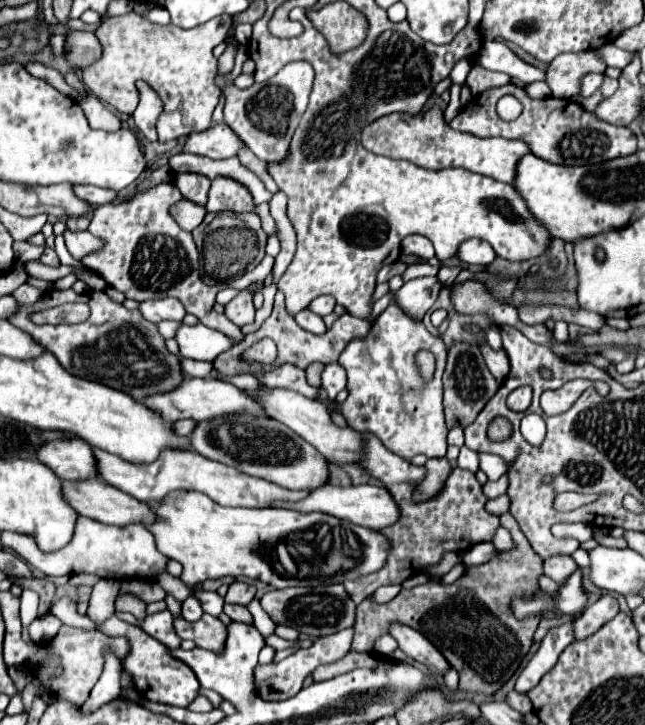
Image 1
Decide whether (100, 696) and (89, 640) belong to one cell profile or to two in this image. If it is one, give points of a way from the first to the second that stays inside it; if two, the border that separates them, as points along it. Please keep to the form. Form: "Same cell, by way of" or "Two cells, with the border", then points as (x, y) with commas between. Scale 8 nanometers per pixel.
Two cells, with the border (83, 706), (83, 703), (89, 698), (93, 687), (97, 684), (103, 672), (104, 648), (110, 646), (111, 650)

